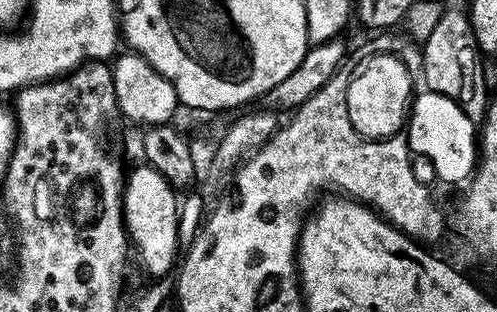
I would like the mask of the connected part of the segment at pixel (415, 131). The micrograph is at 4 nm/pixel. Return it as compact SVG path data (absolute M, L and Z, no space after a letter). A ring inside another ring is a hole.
M423 90L413 98L404 134L409 152L426 157L433 165L437 177L446 183L469 180L478 165L478 133L472 120L455 99L436 91Z

